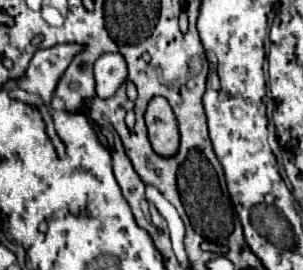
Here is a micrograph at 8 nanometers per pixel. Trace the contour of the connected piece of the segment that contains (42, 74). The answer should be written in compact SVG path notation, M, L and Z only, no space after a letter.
M61 44L61 46L37 50L29 62L25 78L17 80L19 88L39 96L51 96L55 92L59 78L67 70L69 62L81 50L85 50L83 44Z

